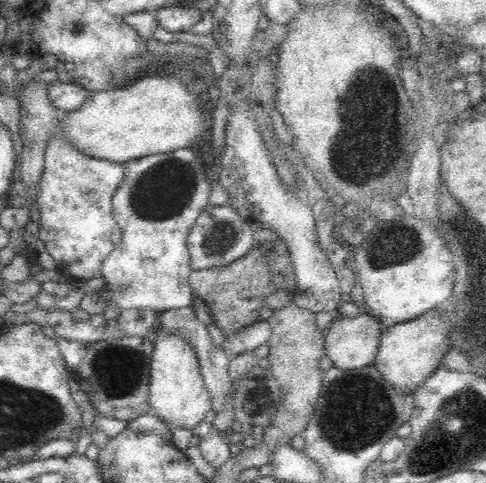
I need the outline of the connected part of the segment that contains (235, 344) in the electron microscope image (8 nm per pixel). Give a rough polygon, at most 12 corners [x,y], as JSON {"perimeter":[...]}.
{"perimeter":[[258,320],[226,337],[222,350],[233,358],[269,342],[271,327]]}

